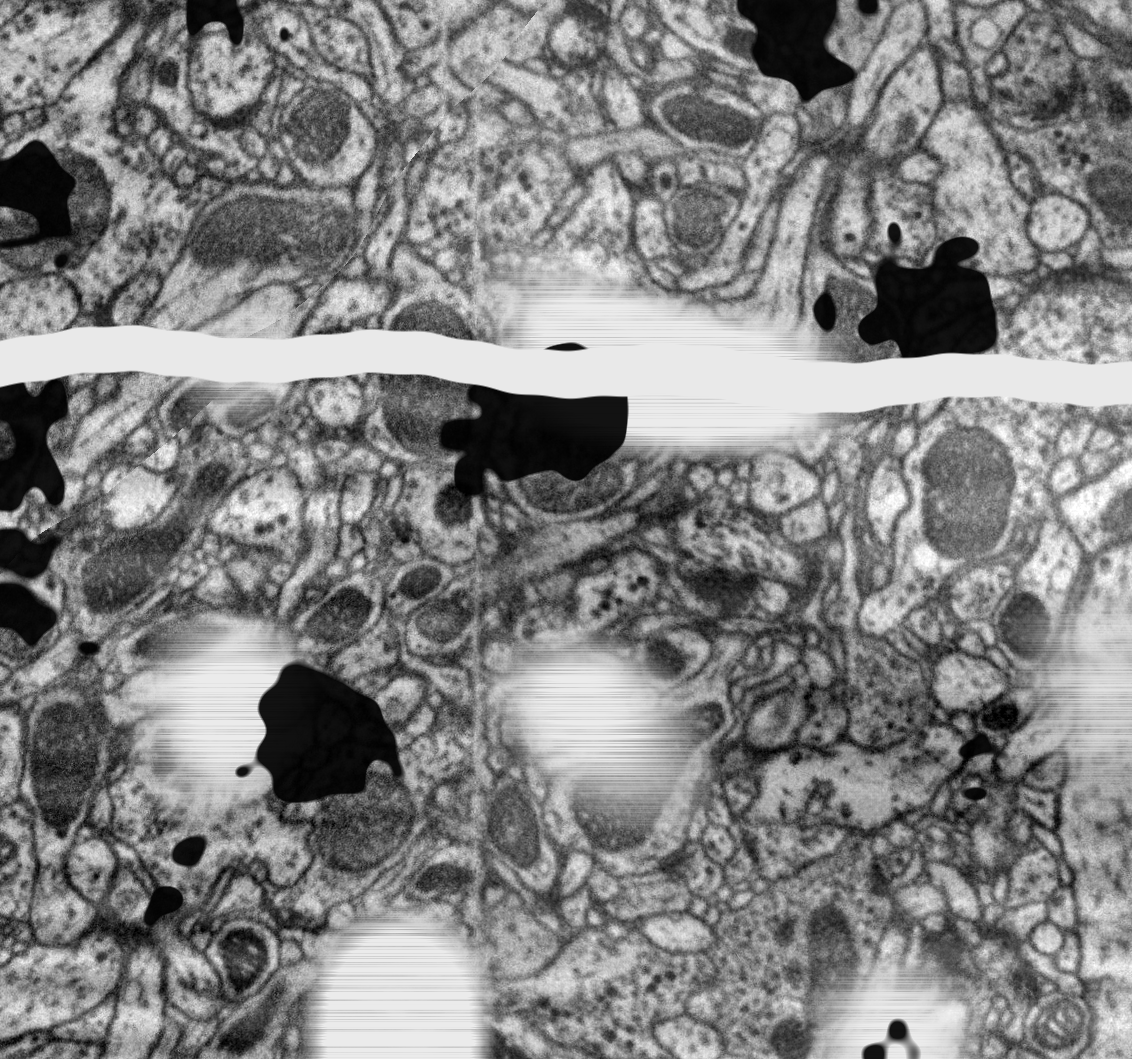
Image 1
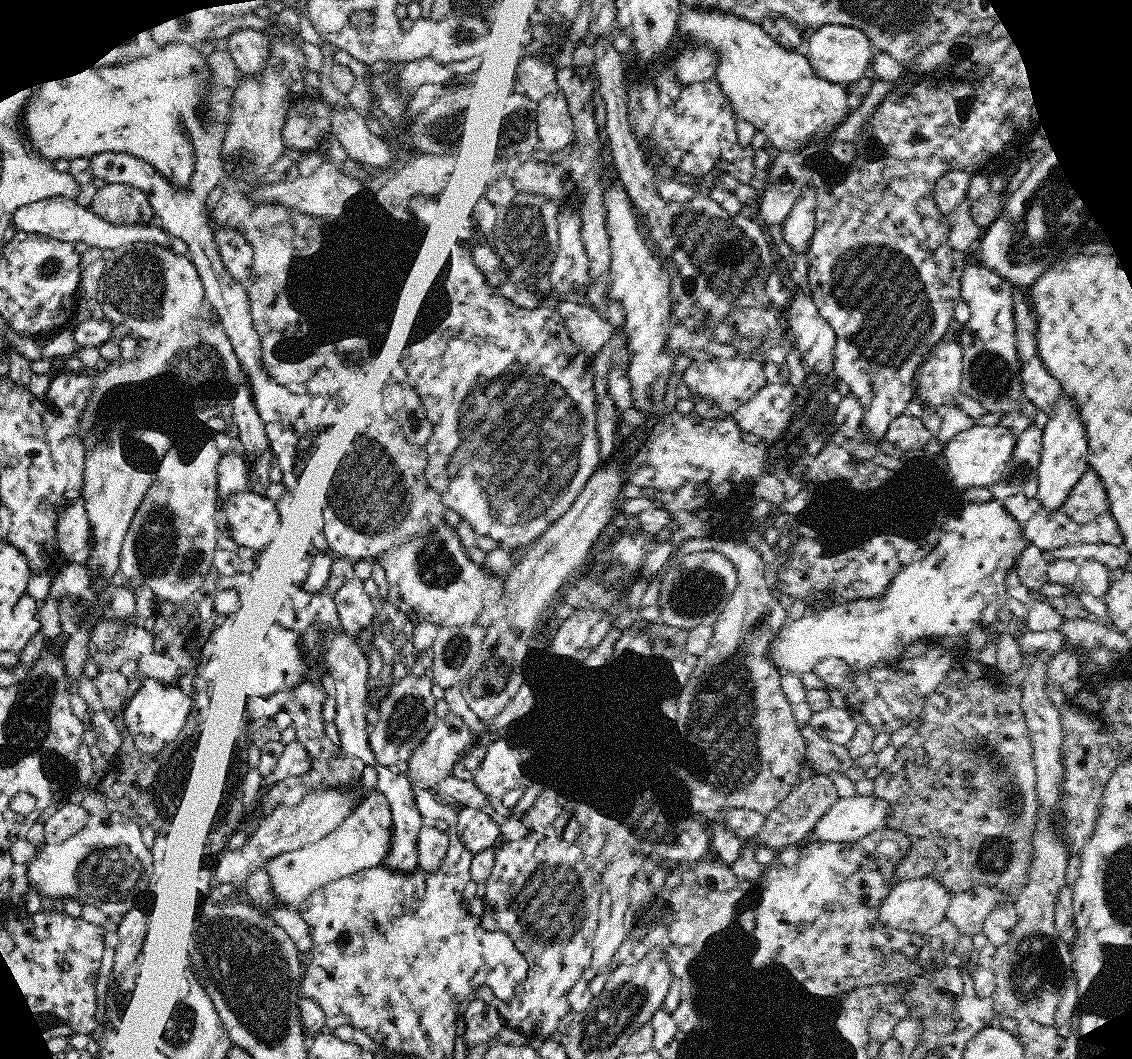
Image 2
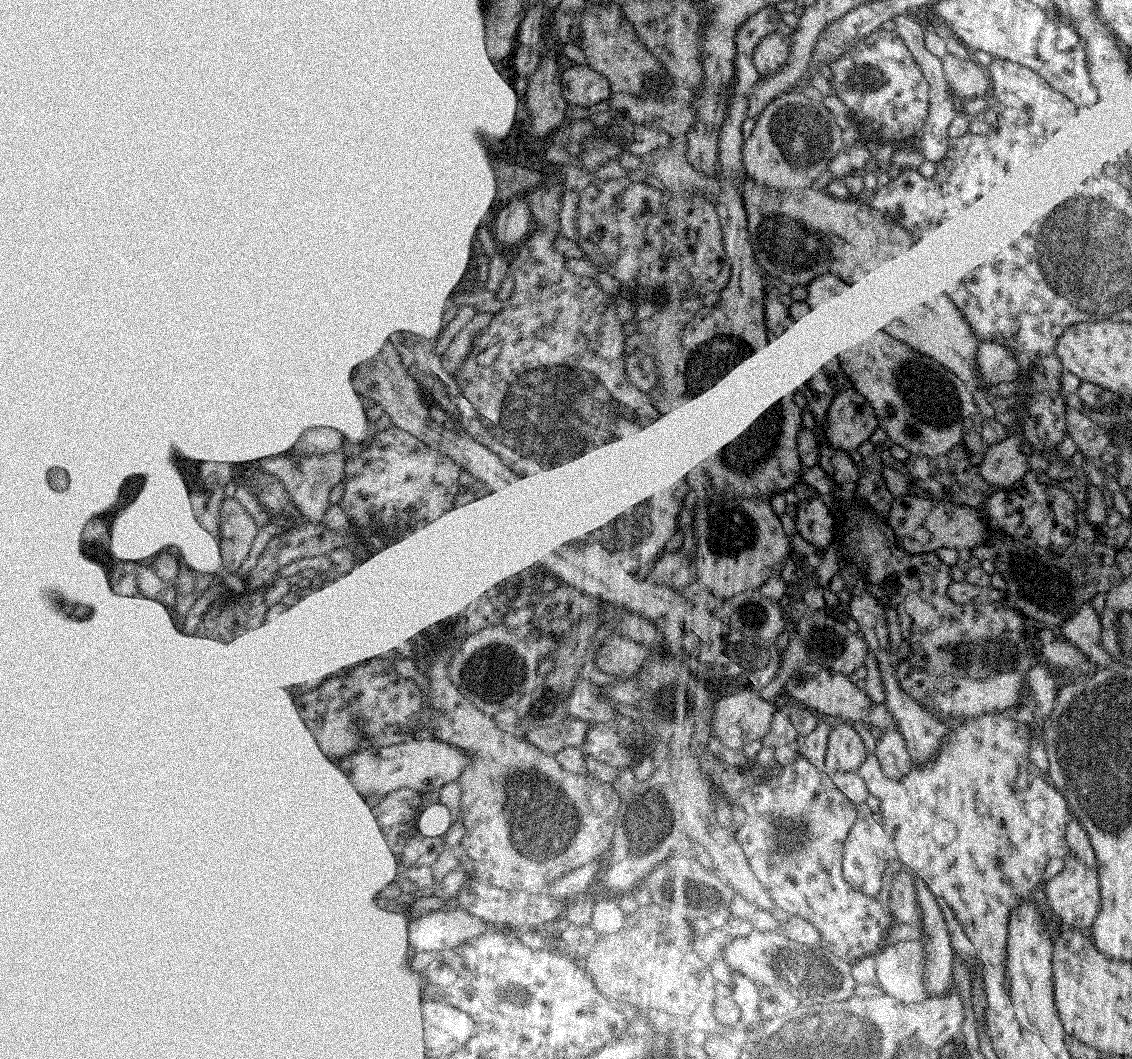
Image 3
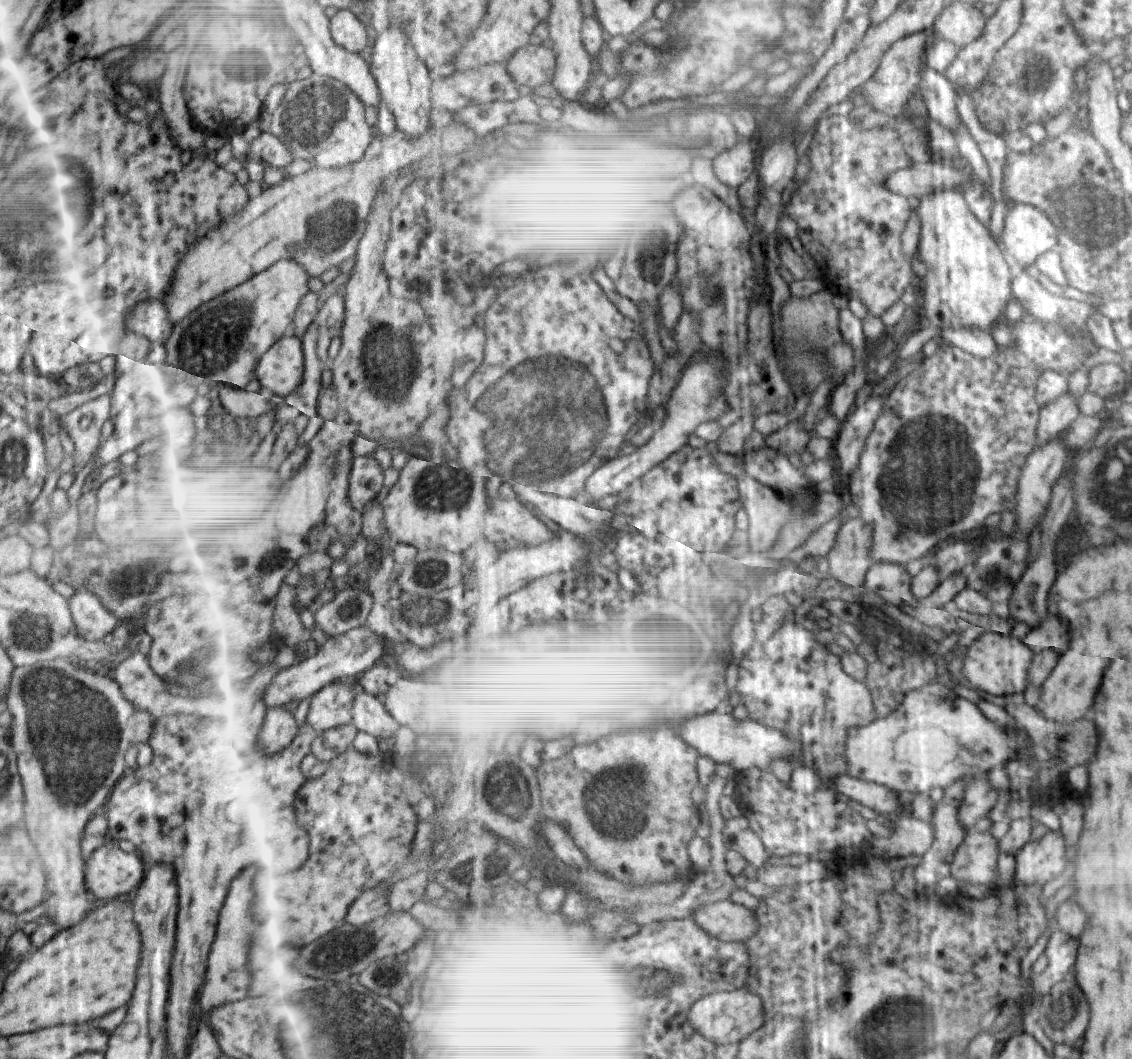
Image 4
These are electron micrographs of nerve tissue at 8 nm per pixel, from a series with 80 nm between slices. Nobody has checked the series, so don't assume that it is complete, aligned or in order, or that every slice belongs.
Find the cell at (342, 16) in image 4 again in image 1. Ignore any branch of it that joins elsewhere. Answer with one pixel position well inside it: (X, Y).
(340, 43)

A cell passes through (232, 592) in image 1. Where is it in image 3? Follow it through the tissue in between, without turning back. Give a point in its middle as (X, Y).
(962, 592)

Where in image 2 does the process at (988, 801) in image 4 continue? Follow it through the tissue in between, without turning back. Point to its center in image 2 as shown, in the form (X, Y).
(1032, 569)

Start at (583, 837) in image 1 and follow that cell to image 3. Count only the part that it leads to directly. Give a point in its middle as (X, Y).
(527, 822)

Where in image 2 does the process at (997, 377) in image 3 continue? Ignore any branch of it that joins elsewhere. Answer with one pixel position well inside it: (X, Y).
(74, 534)

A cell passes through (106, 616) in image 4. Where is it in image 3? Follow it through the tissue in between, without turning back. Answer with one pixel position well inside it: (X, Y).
(1083, 629)

